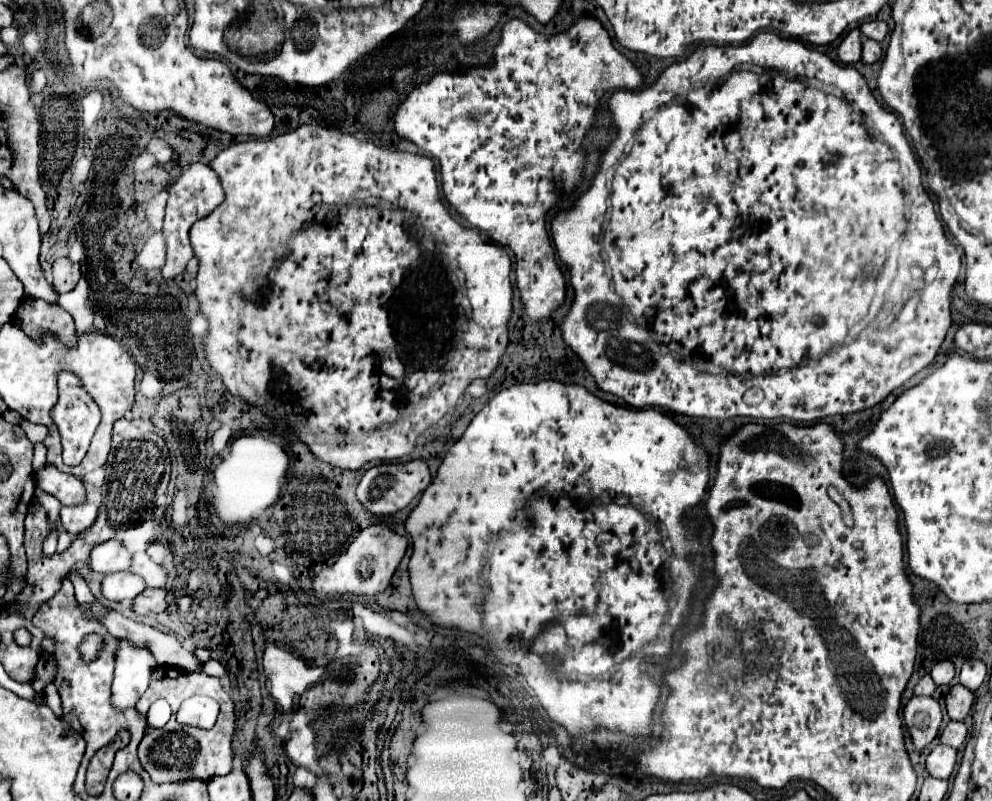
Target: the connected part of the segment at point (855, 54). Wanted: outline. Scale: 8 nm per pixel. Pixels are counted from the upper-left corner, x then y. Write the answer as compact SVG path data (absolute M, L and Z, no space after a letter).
M853 29L845 35L845 39L841 41L841 45L837 49L837 55L847 65L861 61L861 31L859 29Z

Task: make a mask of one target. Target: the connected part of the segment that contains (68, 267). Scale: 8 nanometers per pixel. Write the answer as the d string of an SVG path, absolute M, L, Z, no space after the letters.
M61 257L53 263L53 287L57 293L71 291L81 277L81 265L71 263L67 257Z

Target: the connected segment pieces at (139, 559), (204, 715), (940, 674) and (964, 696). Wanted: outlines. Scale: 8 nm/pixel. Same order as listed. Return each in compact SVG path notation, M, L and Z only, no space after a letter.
M141 553L141 555L133 557L131 571L139 573L147 581L147 587L165 587L167 579L169 579L165 567L155 563L147 553Z
M209 697L189 698L189 703L181 705L177 711L177 723L187 727L211 729L219 715L219 704Z
M947 659L935 663L933 669L931 669L931 677L933 677L933 681L935 681L937 685L947 685L947 683L951 683L953 677L955 677L955 667L953 667L953 663L947 661Z
M961 683L953 685L945 697L949 717L955 721L963 721L971 709L971 705L973 705L973 699L975 699L975 695L971 691L967 691L965 685L961 685Z

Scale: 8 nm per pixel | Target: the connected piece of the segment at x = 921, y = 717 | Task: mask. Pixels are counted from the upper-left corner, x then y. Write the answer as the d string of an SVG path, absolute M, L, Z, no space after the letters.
M915 695L905 705L903 717L905 717L905 725L909 729L909 735L915 743L915 747L923 749L937 737L943 713L941 713L941 705L935 697Z

